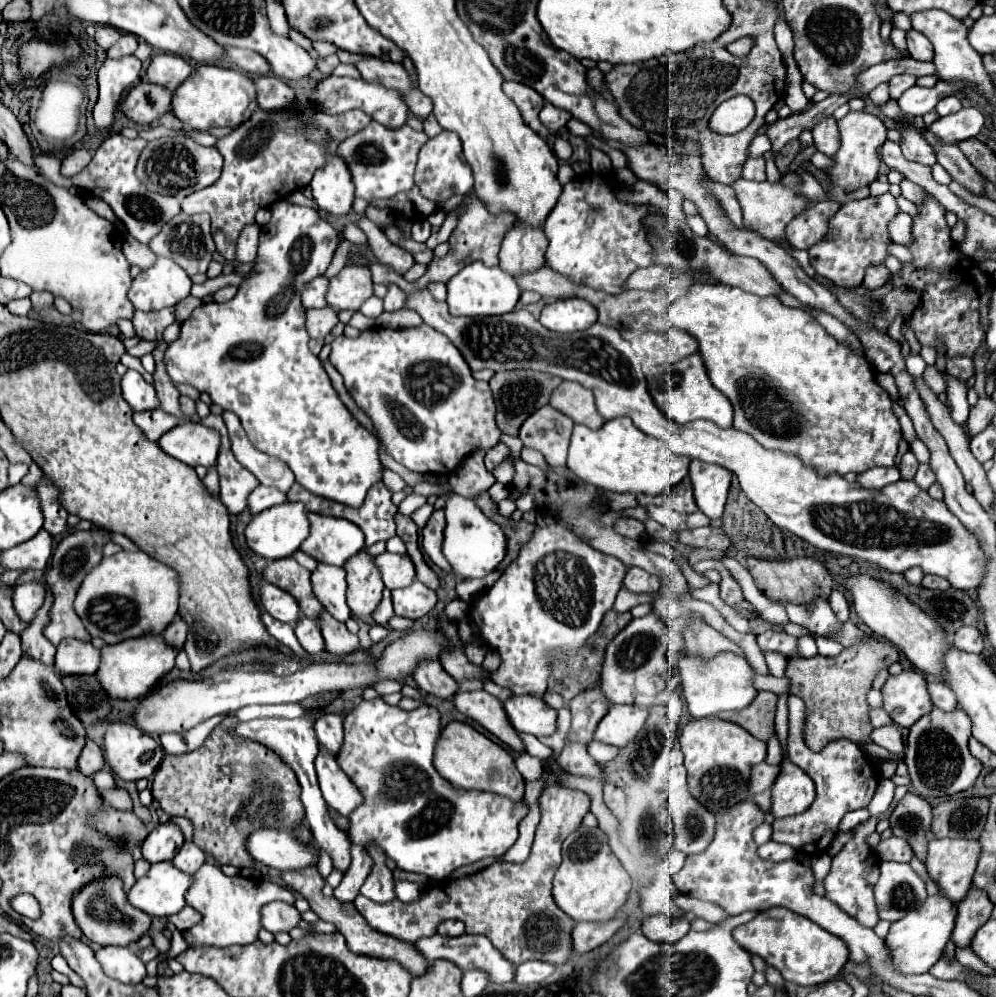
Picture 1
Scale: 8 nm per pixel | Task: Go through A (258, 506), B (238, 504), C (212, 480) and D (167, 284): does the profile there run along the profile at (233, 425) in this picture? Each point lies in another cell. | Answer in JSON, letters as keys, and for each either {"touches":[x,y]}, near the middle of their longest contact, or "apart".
{"A":{"touches":[275,488]},"B":{"touches":[234,454]},"C":"apart","D":"apart"}

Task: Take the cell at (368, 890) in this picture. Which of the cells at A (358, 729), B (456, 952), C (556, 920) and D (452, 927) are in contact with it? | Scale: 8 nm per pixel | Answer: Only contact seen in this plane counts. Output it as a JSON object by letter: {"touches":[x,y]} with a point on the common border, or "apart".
{"A":{"touches":[378,849]},"B":"apart","C":{"touches":[377,901]},"D":"apart"}

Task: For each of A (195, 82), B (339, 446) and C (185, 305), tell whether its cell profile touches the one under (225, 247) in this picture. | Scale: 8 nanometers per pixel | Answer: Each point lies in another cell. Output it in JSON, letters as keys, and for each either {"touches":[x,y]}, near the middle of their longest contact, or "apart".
{"A":{"touches":[246,120]},"B":{"touches":[277,201]},"C":"apart"}

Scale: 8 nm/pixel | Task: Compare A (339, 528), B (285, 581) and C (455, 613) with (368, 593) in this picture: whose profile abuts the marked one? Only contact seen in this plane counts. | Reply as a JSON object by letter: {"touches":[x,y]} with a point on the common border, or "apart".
{"A":{"touches":[352,555]},"B":"apart","C":"apart"}

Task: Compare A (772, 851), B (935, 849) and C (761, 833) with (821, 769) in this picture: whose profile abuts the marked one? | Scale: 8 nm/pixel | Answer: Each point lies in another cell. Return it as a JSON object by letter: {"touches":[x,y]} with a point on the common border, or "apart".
{"A":{"touches":[784,843]},"B":"apart","C":{"touches":[772,831]}}

